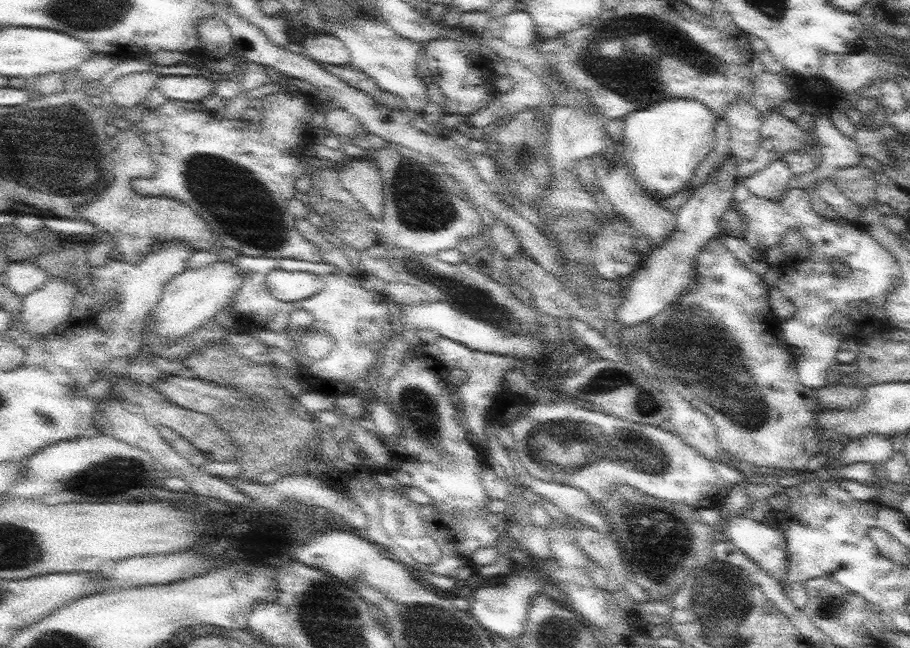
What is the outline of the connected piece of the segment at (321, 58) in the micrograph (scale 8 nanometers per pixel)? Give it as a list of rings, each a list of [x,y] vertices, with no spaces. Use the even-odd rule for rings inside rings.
[[[308,34],[304,38],[303,53],[319,65],[334,64],[342,66],[348,64],[351,54],[346,44],[336,38],[334,34]]]

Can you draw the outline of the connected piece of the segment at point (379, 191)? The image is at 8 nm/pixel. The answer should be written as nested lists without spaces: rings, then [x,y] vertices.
[[[351,158],[340,164],[339,179],[364,205],[368,214],[380,223],[384,210],[383,180],[380,167],[372,160]]]

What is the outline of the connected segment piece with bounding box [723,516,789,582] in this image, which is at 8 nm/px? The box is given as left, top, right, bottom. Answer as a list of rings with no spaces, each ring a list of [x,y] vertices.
[[[734,518],[725,523],[724,537],[757,562],[770,576],[784,582],[788,576],[788,551],[785,534],[752,518]]]

